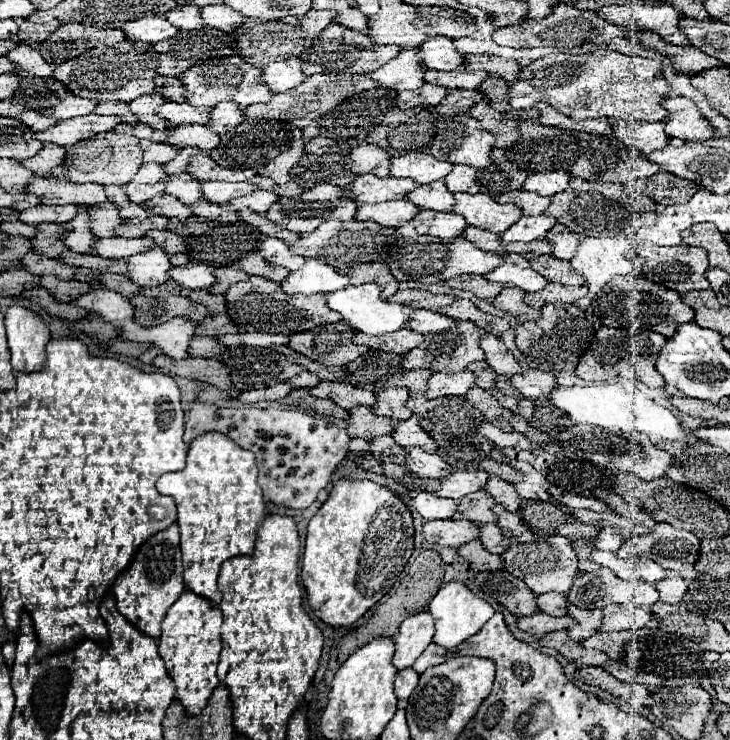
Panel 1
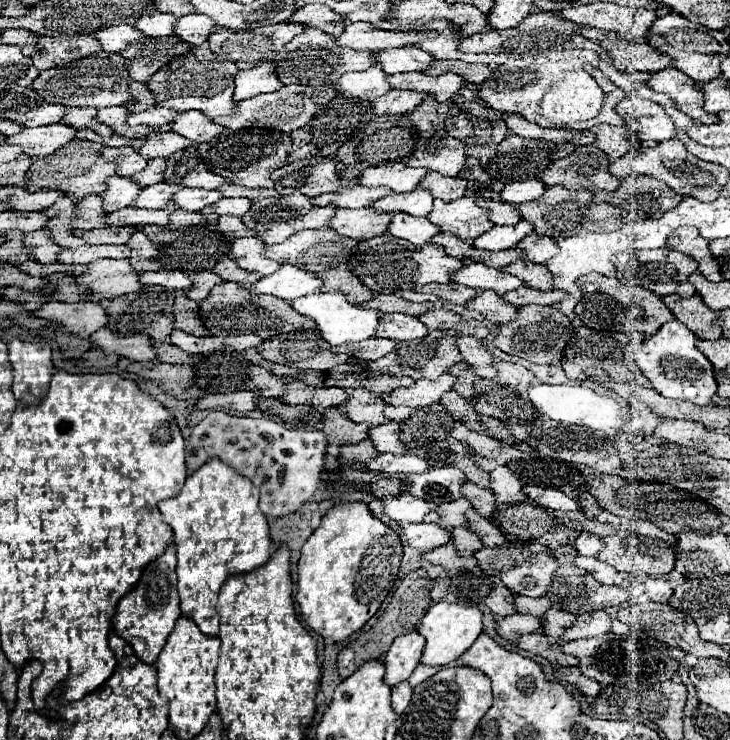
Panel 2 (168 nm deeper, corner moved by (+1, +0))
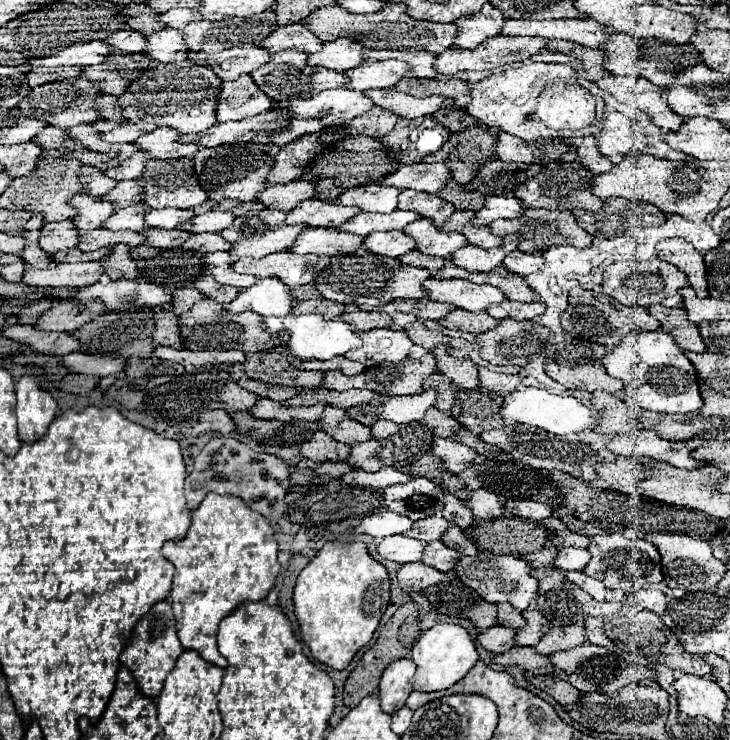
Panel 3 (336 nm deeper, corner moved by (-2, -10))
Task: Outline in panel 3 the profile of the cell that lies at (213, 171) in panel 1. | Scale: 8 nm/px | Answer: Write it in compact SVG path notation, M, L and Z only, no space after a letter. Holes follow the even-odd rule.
M180 158L180 160L152 160L148 162L148 168L144 168L144 176L140 176L142 182L142 202L150 208L194 208L208 200L208 194L200 188L196 180L196 170L192 164L192 158Z

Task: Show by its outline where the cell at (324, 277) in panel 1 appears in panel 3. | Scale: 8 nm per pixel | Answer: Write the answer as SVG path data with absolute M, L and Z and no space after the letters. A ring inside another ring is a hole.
M274 278L258 280L254 286L240 290L236 300L226 304L232 314L254 312L258 316L286 316L292 306L294 300L290 298L290 290Z

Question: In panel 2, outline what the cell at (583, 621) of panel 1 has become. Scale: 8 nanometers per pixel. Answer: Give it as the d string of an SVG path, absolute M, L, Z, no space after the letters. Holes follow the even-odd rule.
M551 608L549 614L545 612L545 622L547 622L547 624L545 624L543 632L545 632L547 636L551 636L553 640L561 640L561 634L563 634L575 620L577 620L575 614L565 612L565 610L559 610L559 608Z

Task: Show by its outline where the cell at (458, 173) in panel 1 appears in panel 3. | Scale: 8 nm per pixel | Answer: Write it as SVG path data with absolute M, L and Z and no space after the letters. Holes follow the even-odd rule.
M402 190L398 200L398 210L412 210L418 212L422 218L434 220L436 226L442 226L446 218L454 212L454 206L440 200L436 194L424 194L416 190Z

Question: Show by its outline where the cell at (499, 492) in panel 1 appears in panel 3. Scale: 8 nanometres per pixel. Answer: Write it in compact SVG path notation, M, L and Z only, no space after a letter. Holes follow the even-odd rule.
M446 494L446 496L444 496L442 516L444 516L448 522L452 522L452 524L456 524L458 528L462 528L462 530L470 528L472 522L474 522L472 512L462 504L462 500L458 500L458 498L452 496L452 494Z

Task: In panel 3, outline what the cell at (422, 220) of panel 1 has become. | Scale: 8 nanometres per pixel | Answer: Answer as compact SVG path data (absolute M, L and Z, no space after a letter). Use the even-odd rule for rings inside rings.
M390 230L390 232L372 232L364 238L364 246L368 252L372 254L380 254L380 256L390 256L390 258L398 258L410 250L416 248L414 240L410 236L406 236L404 232L398 230Z

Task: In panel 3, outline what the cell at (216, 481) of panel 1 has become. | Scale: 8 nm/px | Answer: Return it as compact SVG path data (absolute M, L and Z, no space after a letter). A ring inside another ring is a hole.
M210 492L192 512L192 526L186 538L180 542L166 542L162 556L176 568L170 600L182 648L196 650L206 662L226 668L228 662L216 646L220 620L244 602L266 600L282 570L272 526L240 498Z

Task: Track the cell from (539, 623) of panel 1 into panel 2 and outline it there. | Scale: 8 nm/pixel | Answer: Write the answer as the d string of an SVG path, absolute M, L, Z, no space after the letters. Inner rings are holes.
M513 614L513 616L505 616L505 618L497 620L499 636L503 636L511 642L517 642L523 634L531 634L531 632L539 632L539 630L543 630L543 620L527 616L527 614Z

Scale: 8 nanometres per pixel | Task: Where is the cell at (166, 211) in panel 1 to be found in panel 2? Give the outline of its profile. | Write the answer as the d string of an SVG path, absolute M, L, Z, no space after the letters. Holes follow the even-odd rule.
M127 206L107 216L111 226L145 226L145 224L169 224L169 210L139 210L135 206Z

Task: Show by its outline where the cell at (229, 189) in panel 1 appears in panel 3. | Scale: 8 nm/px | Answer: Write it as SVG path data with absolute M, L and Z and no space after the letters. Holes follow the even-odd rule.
M178 208L148 210L148 212L146 212L146 226L172 230L172 228L176 228L178 224L186 222L188 218L192 218L192 216L194 216L194 212L192 212L192 210L178 210Z

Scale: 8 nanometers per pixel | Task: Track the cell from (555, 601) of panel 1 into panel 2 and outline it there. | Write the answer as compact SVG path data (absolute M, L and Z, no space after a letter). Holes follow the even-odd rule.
M515 596L515 606L517 612L521 614L531 614L531 616L543 616L551 606L551 598L541 596L541 598L525 598L525 596Z

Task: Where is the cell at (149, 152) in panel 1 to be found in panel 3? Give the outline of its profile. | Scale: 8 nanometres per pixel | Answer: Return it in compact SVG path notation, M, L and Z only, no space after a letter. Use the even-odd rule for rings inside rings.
M92 168L90 174L82 176L82 184L84 184L82 192L90 194L90 196L102 196L102 194L106 194L116 184L116 180L106 178L106 174L102 170Z

